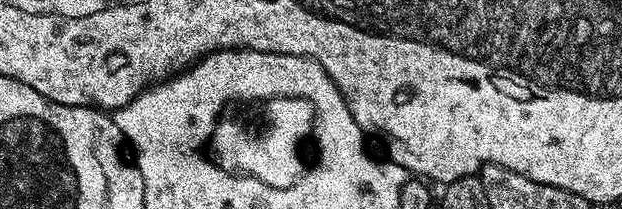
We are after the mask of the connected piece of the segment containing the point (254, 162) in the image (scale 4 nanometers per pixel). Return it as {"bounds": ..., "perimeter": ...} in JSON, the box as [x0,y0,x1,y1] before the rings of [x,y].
{"bounds":[210,97,312,191],"perimeter":[[[282,97],[280,103],[268,103],[264,111],[253,110],[248,116],[236,115],[233,119],[221,118],[210,140],[211,150],[216,150],[215,162],[226,171],[249,175],[284,191],[296,183],[296,171],[300,171],[300,163],[296,163],[296,143],[300,143],[300,135],[308,131],[308,119],[312,119],[308,103]]]}

